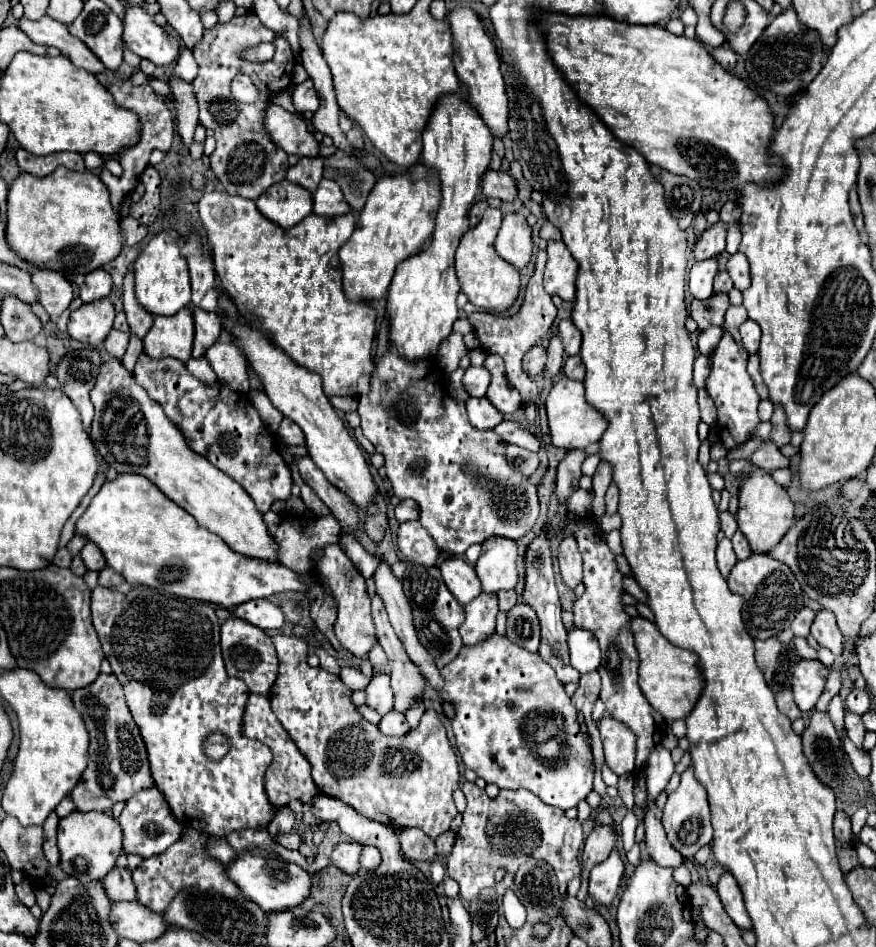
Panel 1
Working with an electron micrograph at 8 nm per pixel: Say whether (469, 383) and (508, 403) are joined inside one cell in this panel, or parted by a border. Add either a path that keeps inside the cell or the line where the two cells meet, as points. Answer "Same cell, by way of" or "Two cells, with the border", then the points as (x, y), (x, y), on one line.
Two cells, with the border (484, 366), (486, 367), (486, 370), (490, 373), (490, 385), (487, 389), (486, 396)

